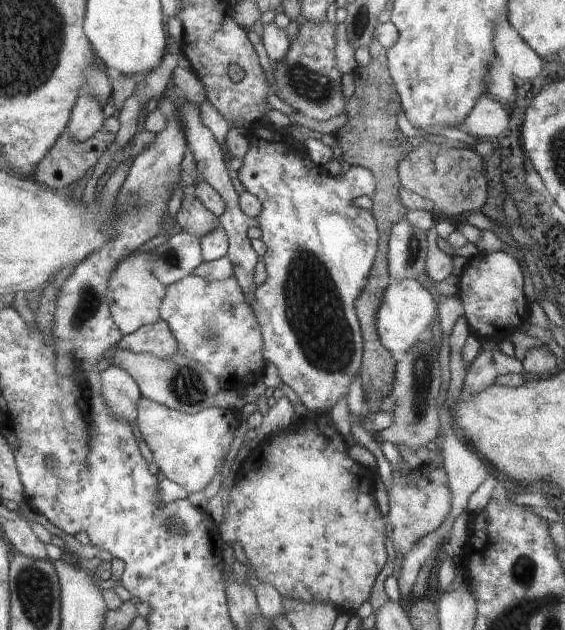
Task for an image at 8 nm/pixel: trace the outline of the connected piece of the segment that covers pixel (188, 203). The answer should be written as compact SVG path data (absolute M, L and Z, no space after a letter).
M191 191L183 195L175 221L183 232L194 235L198 240L209 231L213 231L213 227L217 229L220 226L219 218L215 217Z

